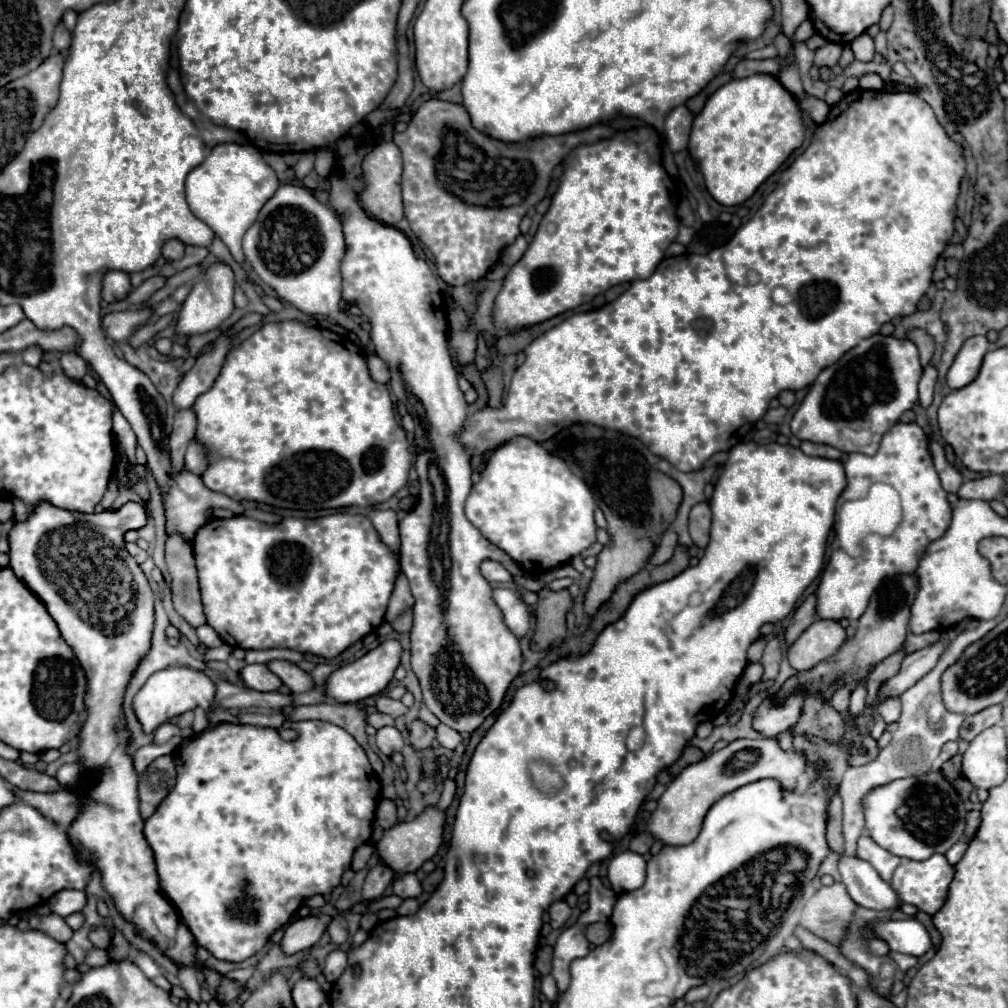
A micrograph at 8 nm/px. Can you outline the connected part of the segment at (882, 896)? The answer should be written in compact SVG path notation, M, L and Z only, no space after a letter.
M840 856L838 868L842 874L842 884L856 904L872 910L888 910L900 904L892 886L886 884L878 872L866 864L866 860Z

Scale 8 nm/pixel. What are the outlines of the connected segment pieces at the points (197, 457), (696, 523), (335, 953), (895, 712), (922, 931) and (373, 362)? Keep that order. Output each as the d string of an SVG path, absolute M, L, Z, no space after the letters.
M196 440L190 442L188 450L186 450L186 468L194 474L202 474L204 468L208 466L208 456L206 456L206 448L202 448L202 444L198 444Z
M706 502L698 504L698 518L690 520L690 538L694 540L694 544L698 544L700 548L704 548L708 544L710 538L710 508Z
M332 950L332 952L328 954L328 958L326 958L326 964L324 964L326 982L334 984L334 982L340 978L340 974L344 972L344 968L346 968L346 952L342 952L342 950Z
M882 700L882 704L878 704L878 714L884 718L886 724L894 724L900 718L900 700Z
M914 918L874 922L872 932L880 940L884 940L892 952L922 956L924 952L930 950L930 936L926 928Z
M376 354L368 356L366 360L368 360L368 368L370 368L372 378L374 378L376 382L380 382L380 384L388 384L388 382L390 382L390 370L388 370L388 364L386 364L380 356L376 356Z

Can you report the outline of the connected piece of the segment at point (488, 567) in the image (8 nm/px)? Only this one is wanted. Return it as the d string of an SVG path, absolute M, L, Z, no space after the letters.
M484 560L480 564L480 572L482 576L488 580L488 582L512 582L512 574L498 562L492 562L492 560Z

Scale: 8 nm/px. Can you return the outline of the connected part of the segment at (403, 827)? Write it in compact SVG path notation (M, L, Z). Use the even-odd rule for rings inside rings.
M426 806L414 820L408 822L398 822L396 826L384 830L384 836L376 844L380 858L394 868L398 874L408 874L416 872L426 860L430 860L440 844L442 844L442 830L444 830L444 812L438 806Z

